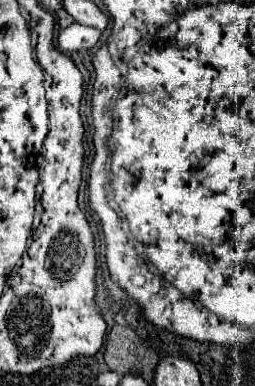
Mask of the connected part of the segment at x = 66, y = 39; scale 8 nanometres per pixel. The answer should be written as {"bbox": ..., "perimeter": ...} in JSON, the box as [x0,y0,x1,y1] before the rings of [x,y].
{"bbox":[57,22,101,52],"perimeter":[[[73,22],[65,30],[61,30],[61,34],[57,38],[57,44],[59,44],[61,50],[69,50],[69,52],[87,50],[87,48],[91,48],[99,40],[99,36],[101,36],[99,30]]]}

